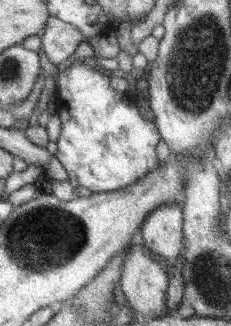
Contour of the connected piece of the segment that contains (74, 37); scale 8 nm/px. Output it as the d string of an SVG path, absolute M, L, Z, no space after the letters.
M49 16L39 38L41 38L43 54L55 66L59 62L65 62L73 54L77 44L81 44L85 40L85 36L73 24L53 18L53 16Z

